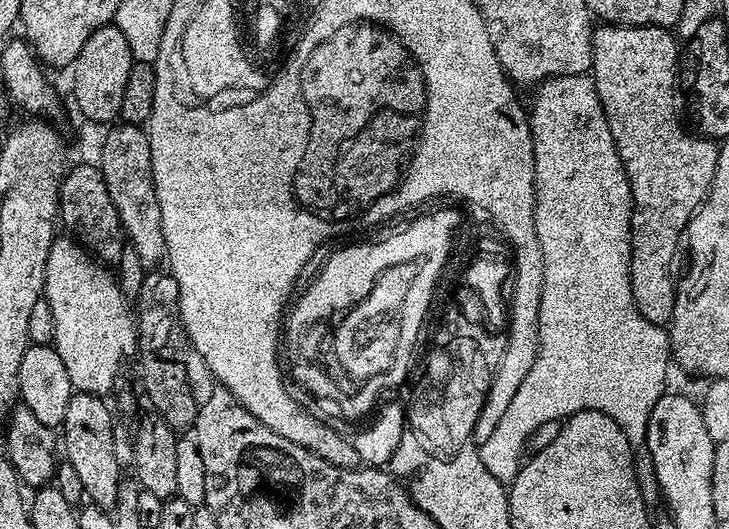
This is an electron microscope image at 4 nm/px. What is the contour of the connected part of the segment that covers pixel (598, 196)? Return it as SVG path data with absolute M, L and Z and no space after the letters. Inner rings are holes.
M591 75L583 76L552 76L549 80L543 81L535 89L536 97L532 100L532 108L530 104L530 123L532 126L532 141L534 142L534 174L536 175L536 205L534 206L534 226L538 230L538 242L542 246L542 262L544 263L544 281L542 282L542 306L538 314L538 330L540 331L540 345L538 346L538 358L534 358L534 366L530 369L530 374L526 374L526 378L522 381L522 386L518 386L518 391L514 394L510 407L504 411L501 420L498 421L498 427L490 434L490 438L486 438L486 442L479 444L480 457L482 458L482 466L486 466L486 470L490 470L490 474L494 474L494 478L498 478L501 482L510 482L520 473L520 466L525 459L526 451L529 447L532 436L535 434L536 428L545 425L546 422L554 422L555 420L563 421L565 418L572 416L575 412L579 412L585 408L590 410L598 410L602 414L606 414L610 418L614 418L614 422L618 422L618 426L623 432L627 428L640 428L640 420L648 420L651 410L648 408L648 376L670 376L670 364L648 364L648 350L670 350L668 343L667 331L661 325L654 322L646 322L646 318L642 318L642 314L638 310L638 306L634 302L634 294L632 293L632 283L630 282L630 258L632 257L632 191L630 190L630 182L626 170L622 166L622 158L616 149L614 142L614 134L610 134L610 126L606 122L606 114L602 110L602 102L598 98L598 90L596 84L592 80Z

